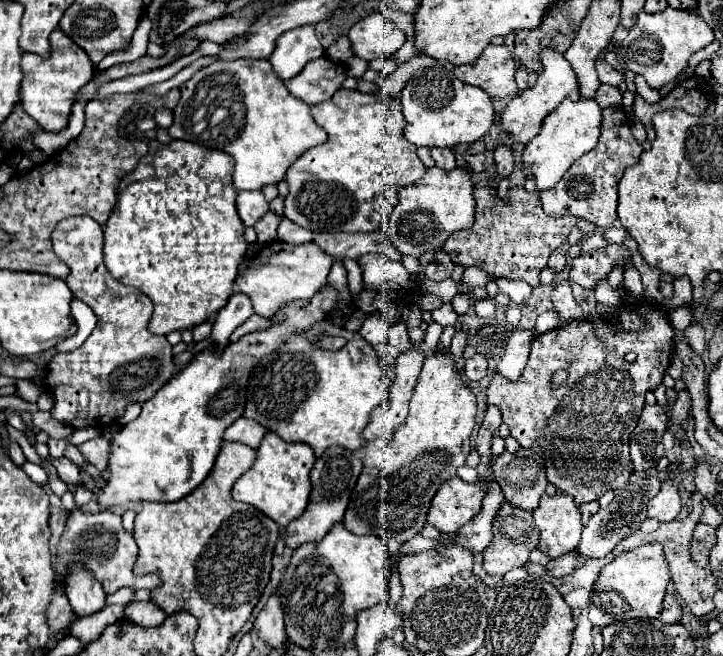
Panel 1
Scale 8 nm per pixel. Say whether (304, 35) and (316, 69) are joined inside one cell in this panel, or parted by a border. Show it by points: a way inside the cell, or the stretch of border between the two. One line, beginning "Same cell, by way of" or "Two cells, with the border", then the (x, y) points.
Two cells, with the border (284, 81), (299, 74), (311, 60), (324, 55)

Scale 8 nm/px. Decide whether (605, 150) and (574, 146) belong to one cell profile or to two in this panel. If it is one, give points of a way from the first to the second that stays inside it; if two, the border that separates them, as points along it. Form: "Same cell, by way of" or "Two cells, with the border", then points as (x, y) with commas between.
Two cells, with the border (539, 191), (553, 188), (577, 158), (584, 156), (595, 148), (601, 135), (602, 113), (604, 109)

